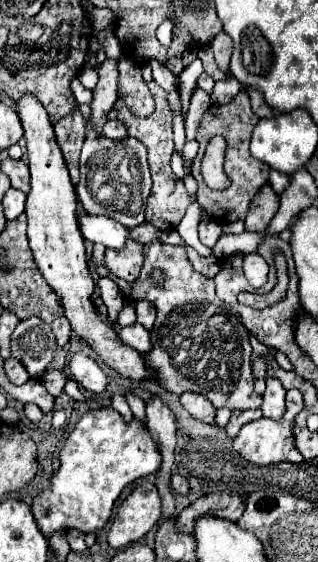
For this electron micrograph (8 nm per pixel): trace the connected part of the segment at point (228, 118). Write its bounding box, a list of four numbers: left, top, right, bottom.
[194,89,270,223]

